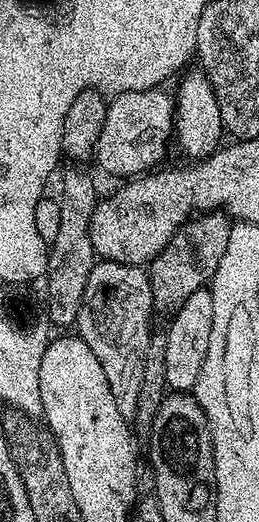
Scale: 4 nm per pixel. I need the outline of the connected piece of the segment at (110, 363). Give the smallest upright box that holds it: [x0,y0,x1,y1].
[76,259,155,422]

